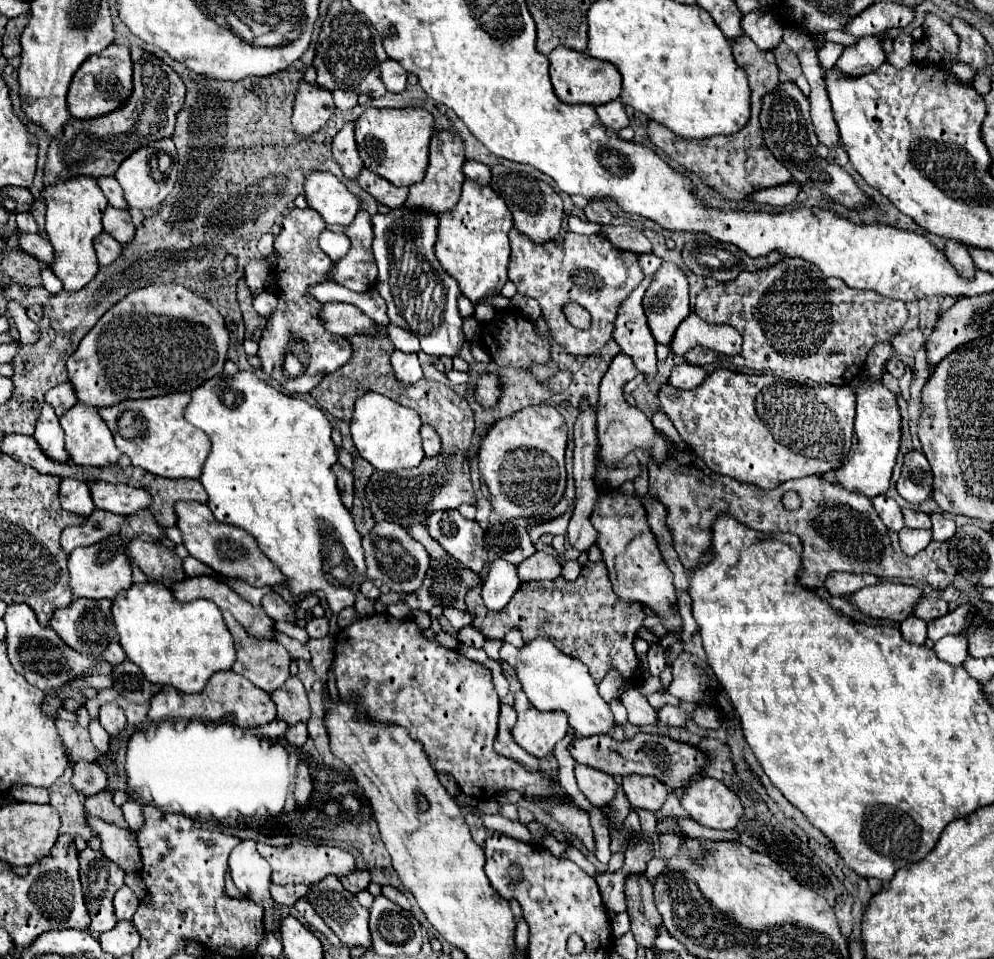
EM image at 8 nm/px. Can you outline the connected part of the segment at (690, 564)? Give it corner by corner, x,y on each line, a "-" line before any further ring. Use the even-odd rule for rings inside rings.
670,442
670,454
666,464
648,464
650,496
664,504
668,518
666,526
672,534
674,550
685,569
691,571
698,565
712,560
712,524
722,514
730,514
738,522
752,530
766,530
772,536
778,532
792,532
802,542
802,566
798,570
798,582
804,588
824,588
830,572
854,572
854,574
886,574
886,578
910,578
930,584
934,590
944,590
954,582
956,568
948,560
946,542
930,542
926,550
916,556
906,556
898,546
898,534
884,528
874,506
866,496
846,492
834,482
826,482
818,476
788,480
778,488
762,492
752,484
740,484
734,478
712,472
700,456
692,450
678,450
-
786,490
796,490
802,498
802,506
796,512
788,512
780,496

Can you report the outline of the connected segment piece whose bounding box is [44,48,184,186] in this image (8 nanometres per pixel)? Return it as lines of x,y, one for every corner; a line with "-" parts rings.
130,48
130,52
134,62
134,92
130,100
122,106
122,110
94,120
68,118
62,140
50,142
44,166
44,186
52,186
56,178
112,176
132,152
174,134
176,114
184,104
184,84
180,76
160,58
148,54
142,48

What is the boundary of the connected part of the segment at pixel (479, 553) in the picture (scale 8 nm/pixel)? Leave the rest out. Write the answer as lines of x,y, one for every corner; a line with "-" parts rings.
458,510
434,512
426,520
430,536
464,568
480,574
486,556
484,530
476,520
460,516

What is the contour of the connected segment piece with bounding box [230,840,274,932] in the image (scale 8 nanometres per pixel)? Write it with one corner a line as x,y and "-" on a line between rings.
242,840
230,854
232,878
242,896
250,896
250,900
262,900
264,906
263,924
265,930
272,929
272,896
270,896
270,866
262,856
258,856
254,840

